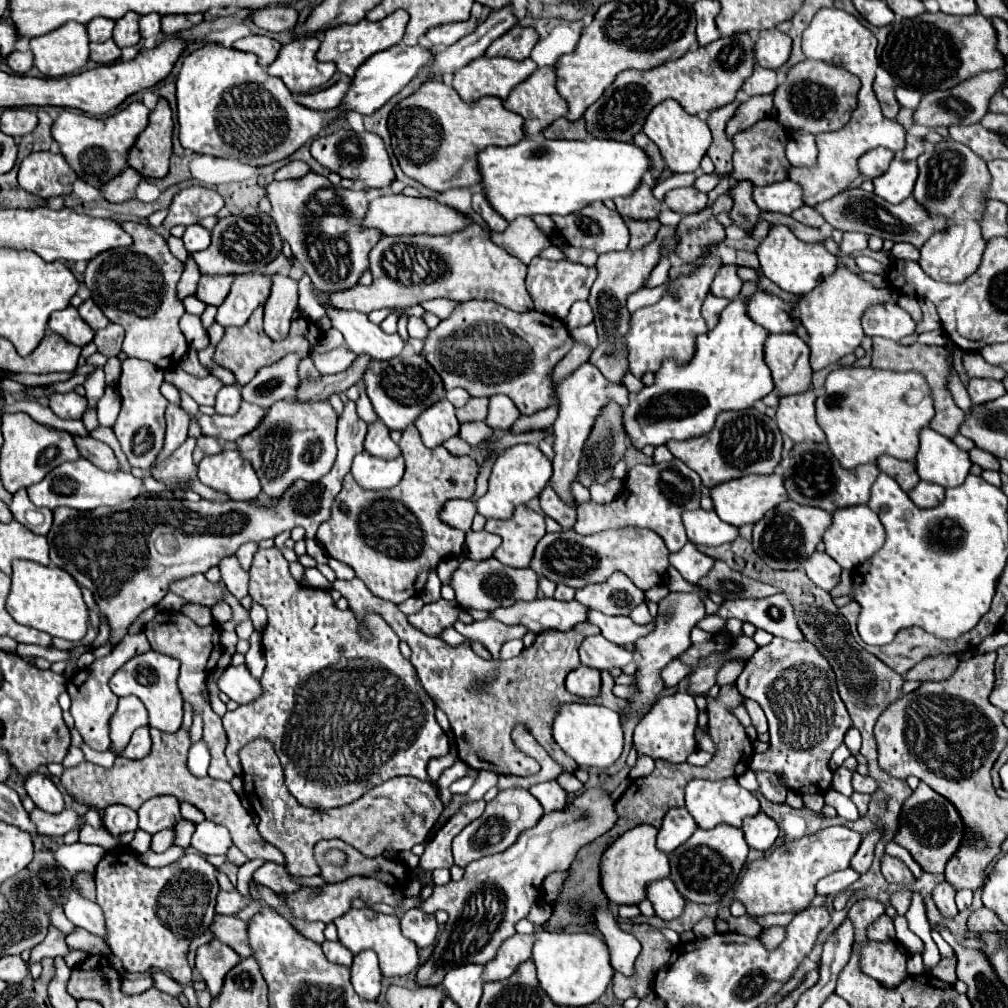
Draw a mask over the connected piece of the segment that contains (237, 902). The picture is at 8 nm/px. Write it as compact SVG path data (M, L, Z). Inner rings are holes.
M231 890L231 892L219 892L217 896L217 906L215 906L215 912L217 914L237 914L241 912L243 908L249 906L253 898L251 896L243 896L239 894L237 890Z

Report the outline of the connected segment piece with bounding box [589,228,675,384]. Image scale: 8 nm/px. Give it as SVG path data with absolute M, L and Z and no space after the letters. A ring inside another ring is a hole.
M661 228L657 234L657 240L653 244L649 244L643 250L623 250L623 252L607 252L601 254L595 268L599 272L593 288L591 288L591 296L589 296L589 304L593 308L595 314L595 326L597 326L597 334L599 334L599 346L593 350L589 362L593 366L597 366L601 370L601 374L613 382L613 384L623 384L623 376L629 370L629 360L627 360L627 344L625 344L625 336L631 330L629 324L629 310L627 310L627 298L631 292L637 292L645 286L651 270L655 268L655 264L659 262L659 252L661 248L667 246L669 252L675 250L675 236L673 236L673 228Z

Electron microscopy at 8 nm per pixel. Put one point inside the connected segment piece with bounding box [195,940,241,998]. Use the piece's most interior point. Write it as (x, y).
(213, 961)

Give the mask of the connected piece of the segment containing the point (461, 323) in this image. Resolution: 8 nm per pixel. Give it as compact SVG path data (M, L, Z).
M469 300L463 302L449 318L445 318L437 328L433 328L425 340L423 354L429 364L445 380L445 388L465 388L471 396L495 396L505 394L513 400L521 414L533 414L555 404L555 386L553 386L553 368L557 362L571 350L575 340L569 336L565 324L543 312L513 312L493 300Z

